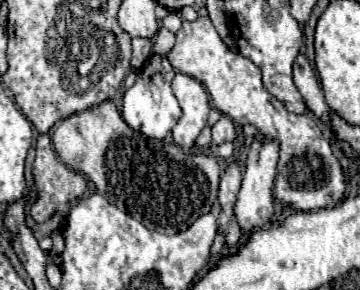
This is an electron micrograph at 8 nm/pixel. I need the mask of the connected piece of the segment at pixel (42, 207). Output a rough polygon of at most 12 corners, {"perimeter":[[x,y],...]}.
{"perimeter":[[48,135],[38,137],[30,215],[66,217],[86,179],[66,167]]}

